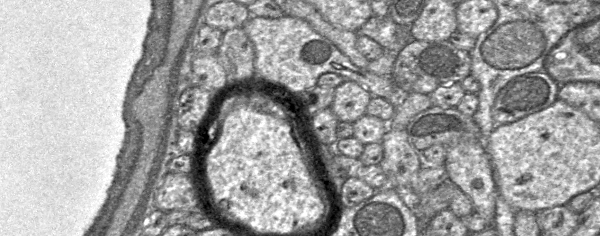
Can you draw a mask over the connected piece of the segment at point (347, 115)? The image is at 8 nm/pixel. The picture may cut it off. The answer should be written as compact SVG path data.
M344 80L334 91L331 110L340 122L354 123L366 114L366 108L373 96L360 84Z

